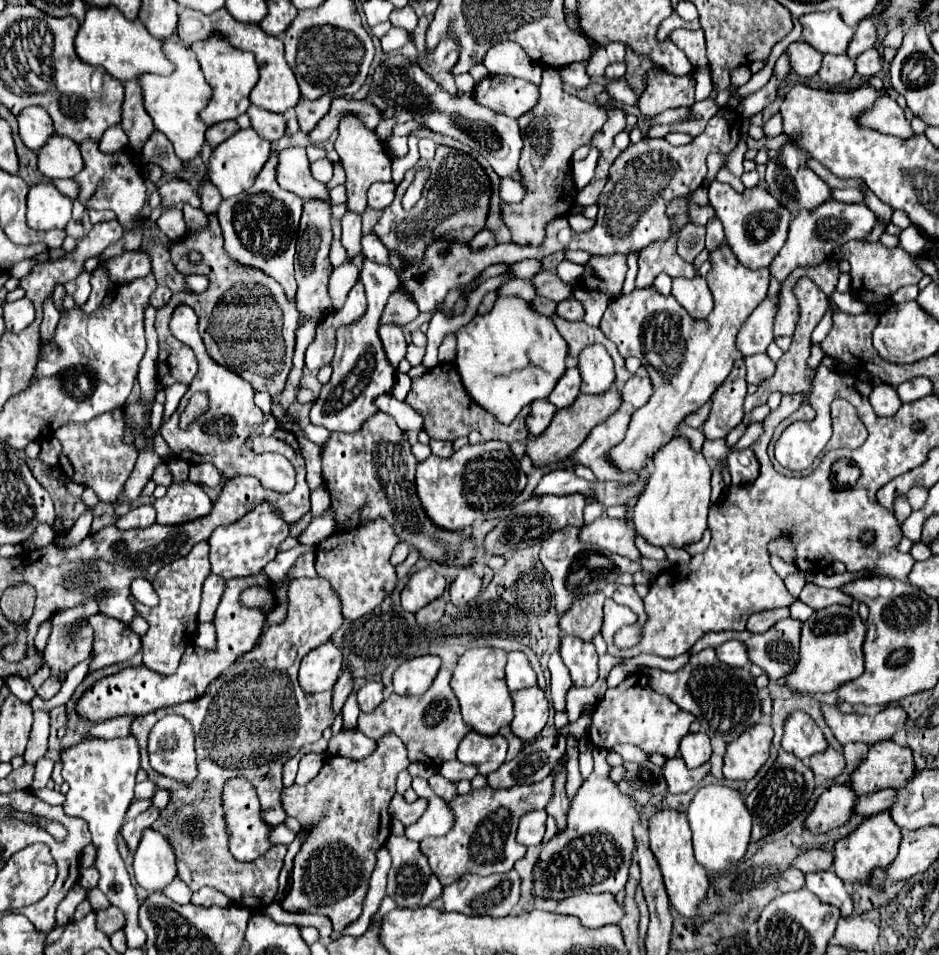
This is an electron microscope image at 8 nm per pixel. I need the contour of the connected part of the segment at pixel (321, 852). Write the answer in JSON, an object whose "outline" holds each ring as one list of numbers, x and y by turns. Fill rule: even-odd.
{"outline":[[385,734,377,740,377,748,363,760,351,760,345,756,329,756,313,782,299,786,293,784,285,788,281,800,285,802,285,812,295,816,301,824,311,824,311,834,295,856,295,866,291,872,291,888,281,906,287,912,323,914,331,920,333,930,341,932,345,926,355,922,363,910,363,898,369,888,369,878,375,868,375,852,385,844,391,834,391,816,387,814,389,800,395,794,395,778,401,770,409,766,407,748,395,734]]}

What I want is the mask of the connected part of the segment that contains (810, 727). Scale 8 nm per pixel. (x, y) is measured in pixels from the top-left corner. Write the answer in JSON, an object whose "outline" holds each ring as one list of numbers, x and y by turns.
{"outline":[[795,710,787,716,787,720,783,724,781,748,795,754,801,760,807,760,809,756,825,750,827,740,823,736,821,728,811,720,809,714]]}

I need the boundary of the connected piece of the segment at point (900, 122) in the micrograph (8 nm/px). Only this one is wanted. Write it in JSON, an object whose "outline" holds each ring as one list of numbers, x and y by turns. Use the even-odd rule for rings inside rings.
{"outline":[[887,94,877,98,869,110,861,112,859,124,861,124,861,128,871,128,871,130,877,130,881,134,889,134,889,136,897,136,897,138,913,136,911,124,905,118,903,110]]}

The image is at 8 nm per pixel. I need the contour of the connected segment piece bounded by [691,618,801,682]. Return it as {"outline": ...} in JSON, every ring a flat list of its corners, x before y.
{"outline":[[783,618,763,634,755,634,755,632,749,632,749,630,743,630,743,632,731,632,731,630,729,632,707,632,697,640,697,644,693,646,691,652,697,654,703,648,717,648,719,644,723,644,727,640,741,640,743,644,747,644,751,662,761,666,767,672,767,676,775,682,777,678,785,678,789,674,789,670,795,668,797,658,799,658,799,638,801,638,801,620]]}

